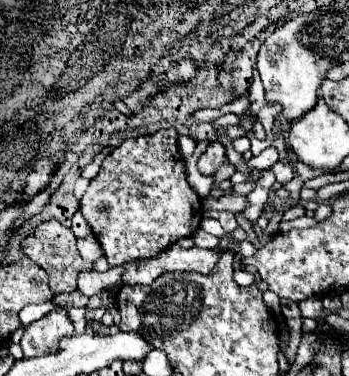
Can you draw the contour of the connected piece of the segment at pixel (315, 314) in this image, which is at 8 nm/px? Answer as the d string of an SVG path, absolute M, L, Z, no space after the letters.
M312 296L312 298L304 300L304 302L300 302L298 306L300 306L304 318L316 318L318 324L324 322L324 318L322 318L322 300L318 296Z

